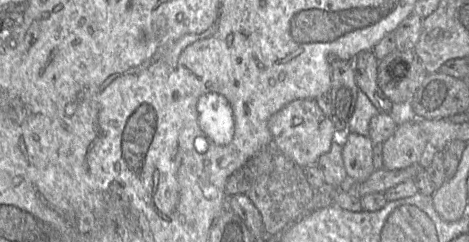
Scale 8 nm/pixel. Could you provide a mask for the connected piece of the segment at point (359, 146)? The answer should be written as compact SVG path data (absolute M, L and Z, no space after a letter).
M347 131L343 137L342 158L351 182L365 181L374 171L373 142L369 136Z

